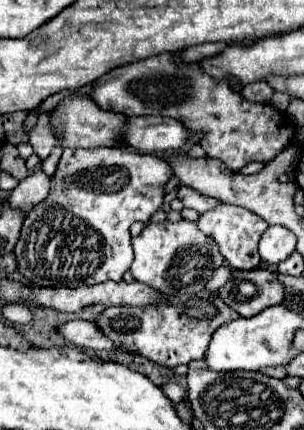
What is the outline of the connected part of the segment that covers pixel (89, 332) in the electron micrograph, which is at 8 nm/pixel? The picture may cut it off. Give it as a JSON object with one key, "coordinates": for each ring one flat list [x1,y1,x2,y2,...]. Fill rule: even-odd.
{"coordinates":[[70,320,70,322,64,322,56,328,58,334,64,336,64,340,72,342,74,346,78,348,84,348,84,350,112,350,116,348,114,342,110,342,108,338,104,338,100,334,100,330,96,328,94,322,88,322,88,320]]}

